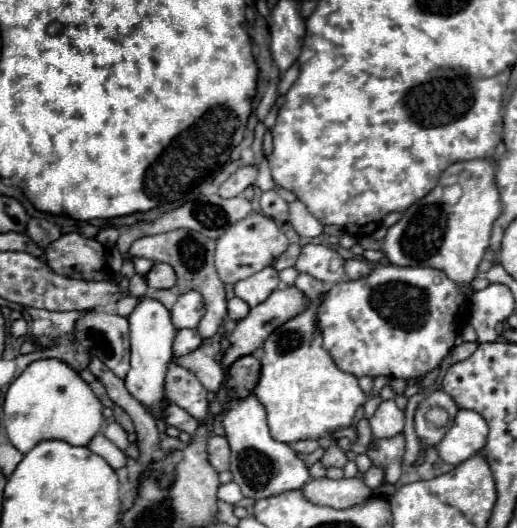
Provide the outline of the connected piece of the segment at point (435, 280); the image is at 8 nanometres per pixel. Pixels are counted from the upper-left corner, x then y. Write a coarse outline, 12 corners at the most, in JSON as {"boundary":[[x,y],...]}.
{"boundary":[[378,264],[318,306],[356,378],[438,368],[468,320],[440,270]]}

